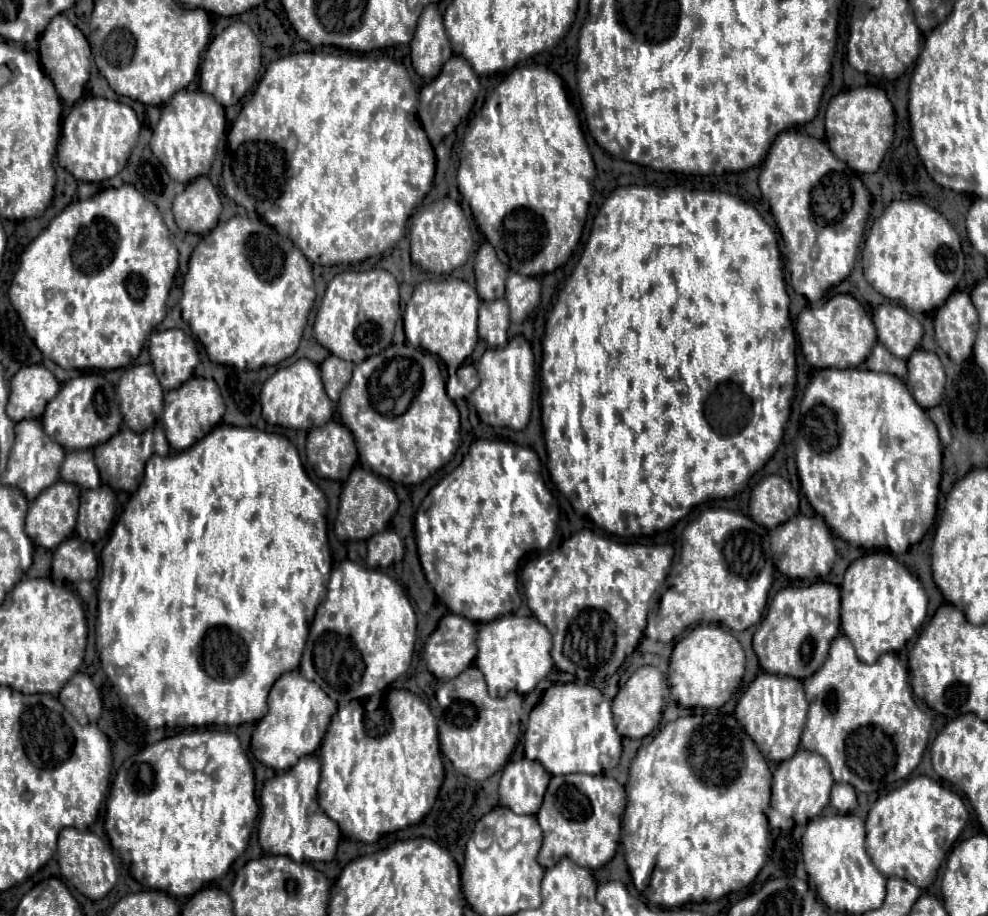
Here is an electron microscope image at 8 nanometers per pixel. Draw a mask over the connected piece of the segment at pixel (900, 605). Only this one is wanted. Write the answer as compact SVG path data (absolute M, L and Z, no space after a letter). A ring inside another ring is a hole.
M887 551L867 553L847 567L841 585L841 629L863 663L875 663L883 653L899 651L923 625L927 608L928 598L919 579Z

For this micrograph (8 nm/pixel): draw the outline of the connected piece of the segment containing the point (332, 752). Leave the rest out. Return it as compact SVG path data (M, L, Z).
M389 689L385 697L385 707L391 717L391 729L377 729L373 737L364 725L364 706L361 700L352 700L338 708L331 725L323 737L318 750L321 762L319 781L319 807L339 823L344 837L357 839L363 843L373 843L385 833L405 829L419 823L433 807L439 787L443 783L443 763L437 739L437 721L429 707L411 691Z

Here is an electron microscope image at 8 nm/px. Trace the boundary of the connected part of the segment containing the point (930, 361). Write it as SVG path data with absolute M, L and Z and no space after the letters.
M917 349L907 361L907 387L913 393L915 401L923 407L935 407L941 403L945 387L945 371L935 353Z

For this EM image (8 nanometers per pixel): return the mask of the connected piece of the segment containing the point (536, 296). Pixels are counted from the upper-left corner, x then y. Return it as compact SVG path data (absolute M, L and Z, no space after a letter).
M515 271L507 277L507 291L505 299L511 309L511 319L521 323L541 301L541 283L535 277L525 277Z

